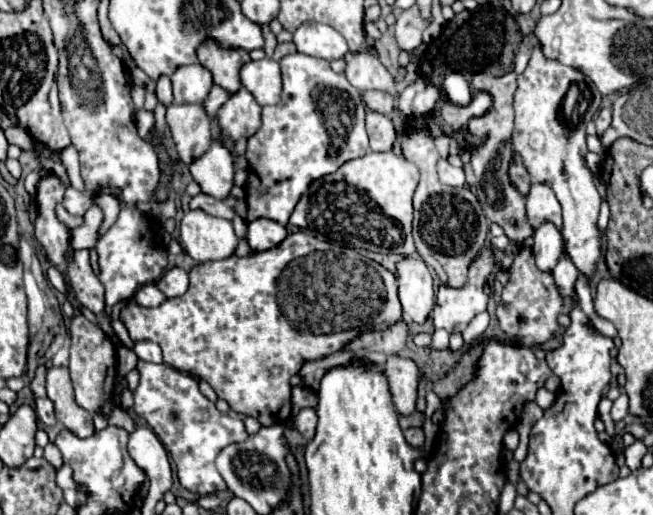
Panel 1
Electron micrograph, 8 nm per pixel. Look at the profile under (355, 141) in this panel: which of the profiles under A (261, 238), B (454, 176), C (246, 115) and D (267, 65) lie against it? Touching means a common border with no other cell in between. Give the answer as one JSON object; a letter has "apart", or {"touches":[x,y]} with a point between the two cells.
{"A":{"touches":[267,218]},"B":"apart","C":{"touches":[261,123]},"D":{"touches":[282,88]}}

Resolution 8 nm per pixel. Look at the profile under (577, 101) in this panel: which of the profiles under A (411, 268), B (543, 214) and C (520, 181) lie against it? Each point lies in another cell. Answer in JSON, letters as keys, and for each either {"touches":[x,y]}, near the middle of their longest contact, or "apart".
{"A":"apart","B":{"touches":[556,197]},"C":{"touches":[527,172]}}

